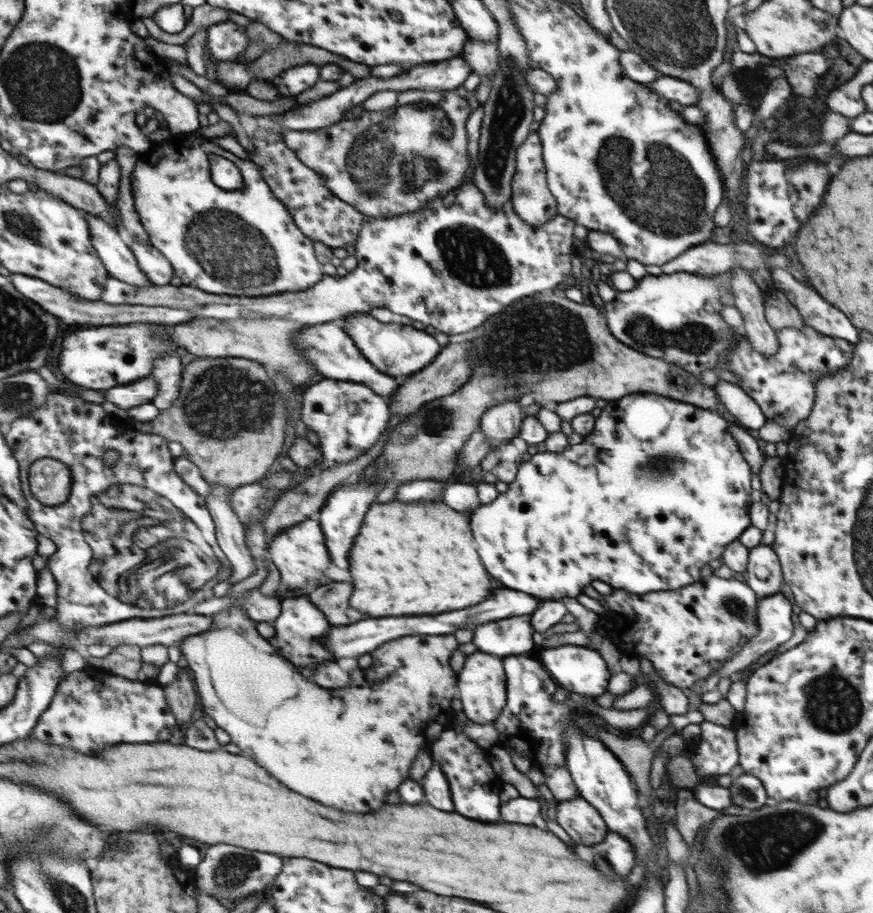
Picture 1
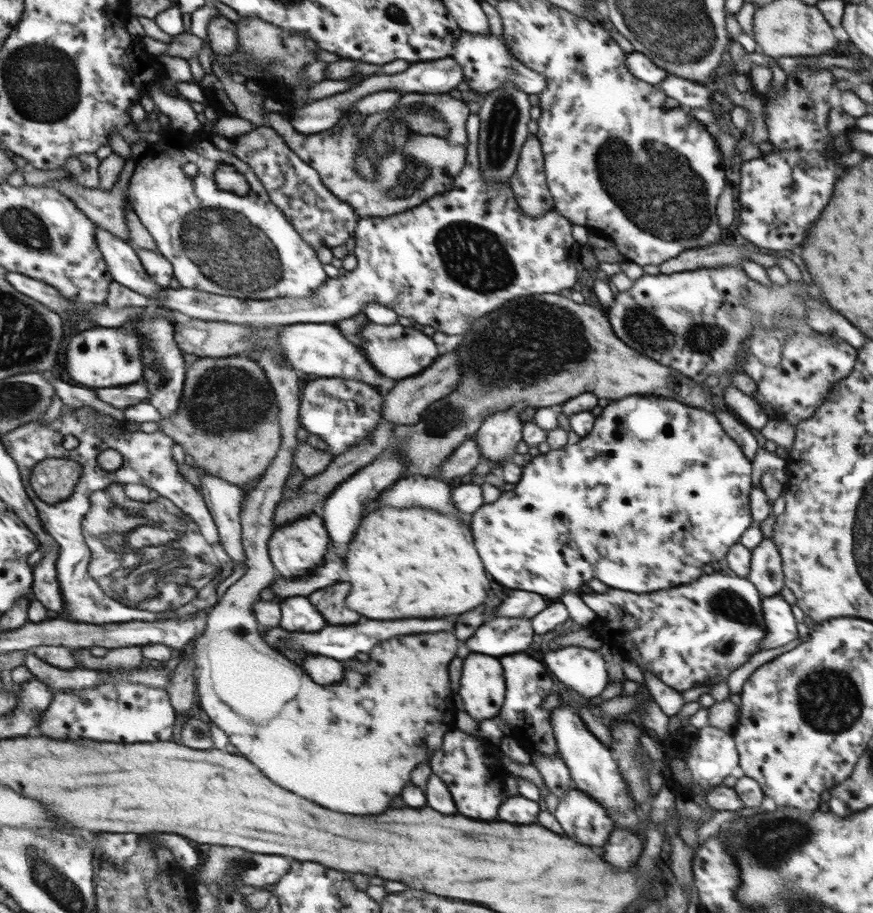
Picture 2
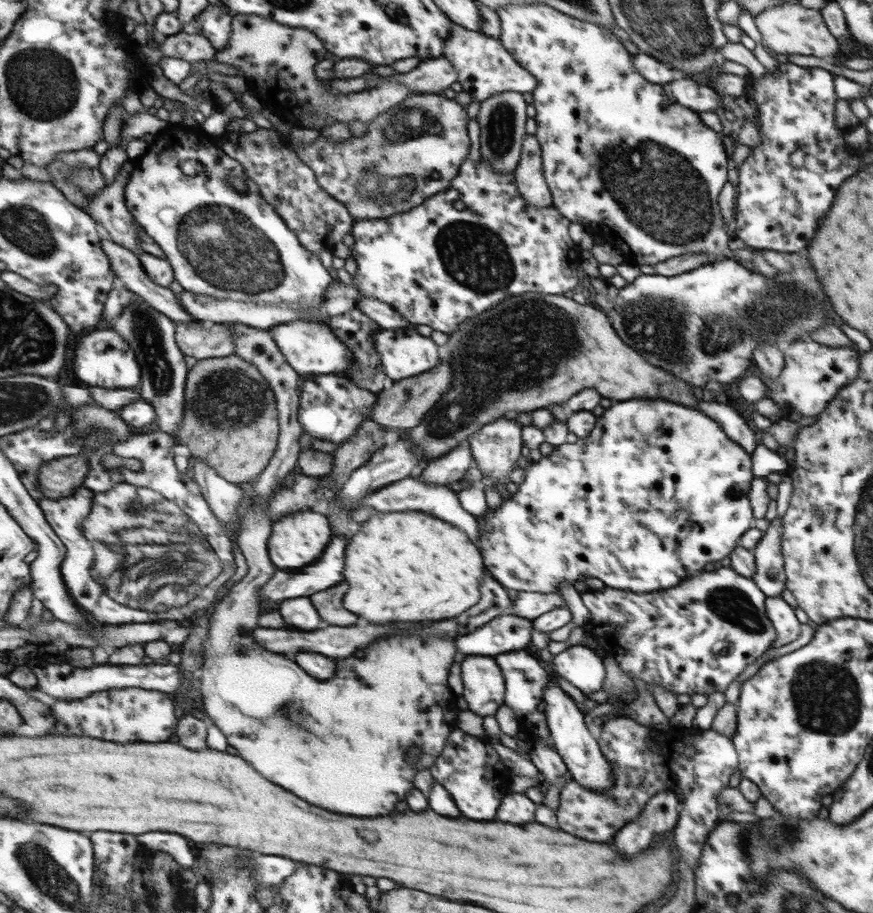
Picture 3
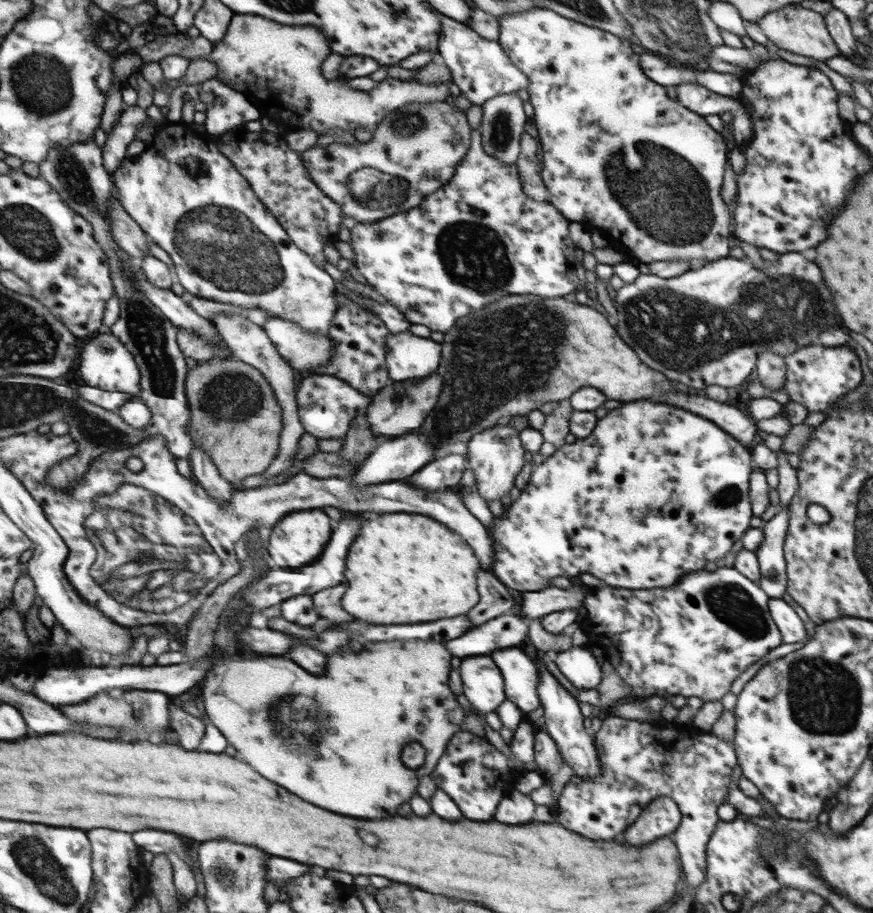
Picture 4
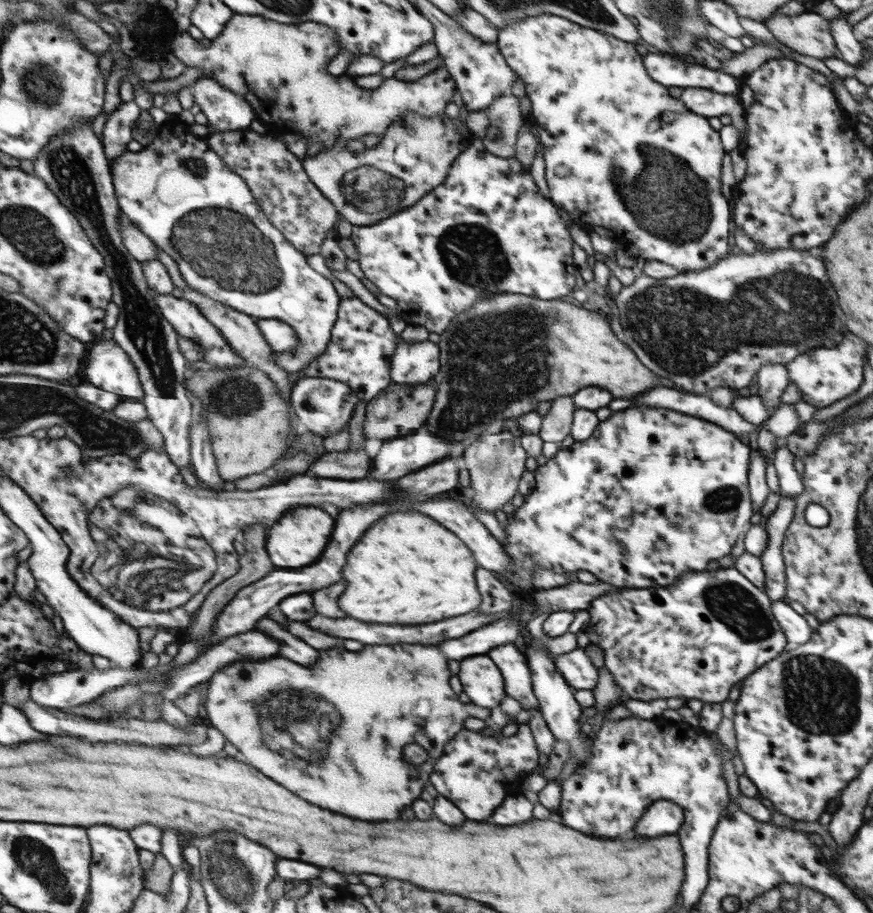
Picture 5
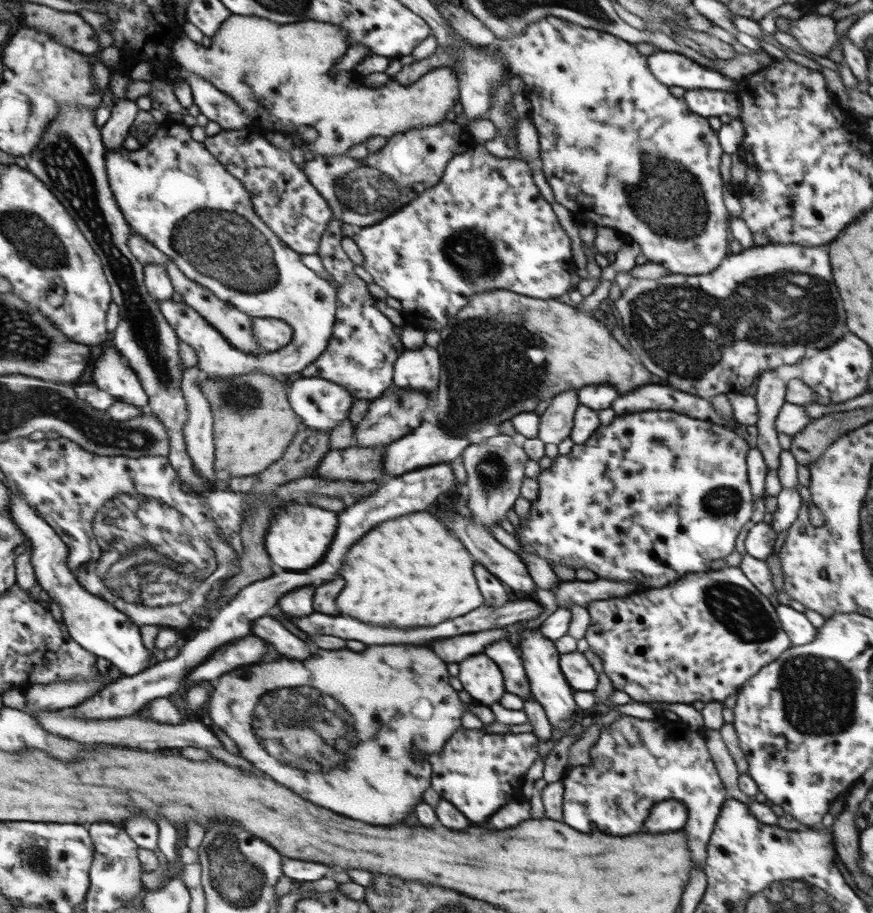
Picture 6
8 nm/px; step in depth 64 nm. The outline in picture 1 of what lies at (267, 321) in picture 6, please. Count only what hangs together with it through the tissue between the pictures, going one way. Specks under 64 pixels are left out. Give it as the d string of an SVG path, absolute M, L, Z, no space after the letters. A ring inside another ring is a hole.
M338 322L316 325L305 325L305 332L295 336L295 345L303 353L303 357L319 371L324 379L357 382L370 388L377 396L386 401L391 400L394 390L399 386L398 378L378 372L355 348L353 337L345 332L345 328Z

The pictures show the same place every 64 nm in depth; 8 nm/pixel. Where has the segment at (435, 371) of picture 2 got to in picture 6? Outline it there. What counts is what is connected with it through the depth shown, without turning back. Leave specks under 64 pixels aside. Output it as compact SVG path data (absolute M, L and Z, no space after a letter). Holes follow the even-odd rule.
M391 385L378 398L368 402L367 412L353 428L352 445L357 447L382 446L409 434L422 421L421 416L427 408L429 392L419 392Z

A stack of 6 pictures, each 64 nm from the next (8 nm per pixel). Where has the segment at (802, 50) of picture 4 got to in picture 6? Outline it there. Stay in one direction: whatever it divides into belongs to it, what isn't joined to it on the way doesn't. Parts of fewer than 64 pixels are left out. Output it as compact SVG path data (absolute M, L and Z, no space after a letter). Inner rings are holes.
M807 13L789 21L789 32L786 33L798 42L799 48L812 55L823 57L838 42L835 38L835 22L828 15Z

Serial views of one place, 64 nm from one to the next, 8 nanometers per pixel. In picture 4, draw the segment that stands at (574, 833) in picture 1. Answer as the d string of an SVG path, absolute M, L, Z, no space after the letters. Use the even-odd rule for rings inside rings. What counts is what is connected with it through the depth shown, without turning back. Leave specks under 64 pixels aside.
M610 716L605 719L602 719L602 723L600 725L599 730L594 734L596 752L599 755L600 761L600 775L595 775L592 777L580 777L577 775L571 776L570 780L563 786L559 797L557 798L557 805L554 809L554 814L556 817L556 823L561 826L561 828L568 829L569 832L577 832L577 834L581 836L585 836L585 838L589 838L589 840L611 840L613 836L617 836L617 834L621 834L623 830L627 830L629 825L633 824L641 810L651 802L657 796L669 796L671 797L678 806L679 813L681 814L681 821L679 822L677 829L677 838L679 838L679 842L677 842L677 852L681 852L681 864L685 864L685 885L687 885L687 889L689 891L694 892L703 881L705 881L705 871L706 871L706 862L705 862L705 845L707 845L707 840L709 836L711 836L715 826L720 821L719 817L717 817L717 806L723 803L726 800L726 796L728 793L728 786L730 784L729 774L731 774L731 768L736 764L736 753L734 752L734 746L732 743L725 742L716 736L713 736L710 732L708 734L699 734L697 729L695 730L695 726L693 730L691 730L691 736L683 736L683 746L675 746L674 743L678 743L677 730L674 728L663 730L657 729L654 724L646 721L637 721L637 720L629 720L623 719L620 717Z

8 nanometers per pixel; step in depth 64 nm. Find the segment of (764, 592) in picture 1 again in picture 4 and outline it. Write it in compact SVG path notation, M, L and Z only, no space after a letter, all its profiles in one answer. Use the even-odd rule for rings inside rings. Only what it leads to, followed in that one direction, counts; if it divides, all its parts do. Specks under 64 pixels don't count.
M777 507L777 512L760 526L763 540L755 549L760 577L757 585L769 592L768 598L781 599L786 591L786 562L782 544L788 525L788 508Z

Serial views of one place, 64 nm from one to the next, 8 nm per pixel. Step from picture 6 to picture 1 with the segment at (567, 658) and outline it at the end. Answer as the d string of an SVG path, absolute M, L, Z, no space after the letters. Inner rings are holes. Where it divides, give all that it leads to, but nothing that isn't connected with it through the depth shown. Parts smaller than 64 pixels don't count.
M564 644L559 648L541 648L538 655L541 664L544 664L547 671L552 673L553 680L556 680L557 684L561 684L567 693L578 697L597 697L606 691L611 674L598 651L583 646Z

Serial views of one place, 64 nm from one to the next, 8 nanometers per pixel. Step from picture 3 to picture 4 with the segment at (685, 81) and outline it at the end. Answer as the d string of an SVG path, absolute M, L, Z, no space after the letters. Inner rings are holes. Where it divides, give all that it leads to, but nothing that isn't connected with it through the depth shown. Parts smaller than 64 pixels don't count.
M686 82L678 84L676 87L676 99L679 104L684 105L691 112L697 113L699 116L721 115L723 112L735 112L737 120L739 120L739 144L745 144L753 138L751 128L750 115L743 108L738 97L721 96L720 94L707 90L699 84Z

